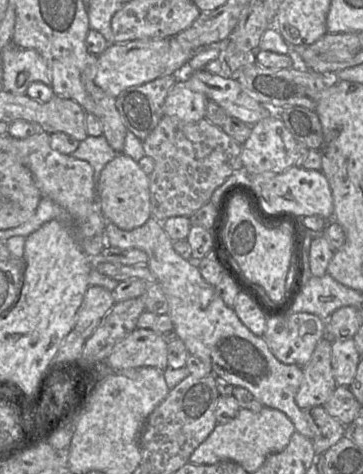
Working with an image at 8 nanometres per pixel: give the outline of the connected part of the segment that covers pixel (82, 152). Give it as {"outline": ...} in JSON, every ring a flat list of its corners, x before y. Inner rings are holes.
{"outline":[[88,136,80,142,77,150,71,154,74,158,85,160,91,164,96,183,103,168,117,155,118,153,109,145,104,136]]}

